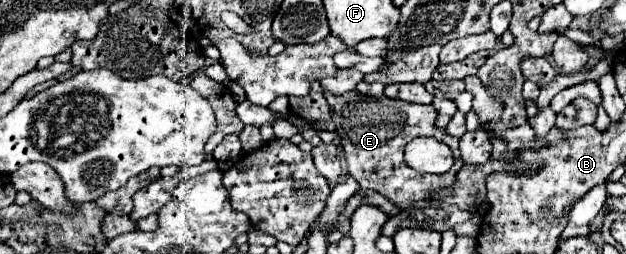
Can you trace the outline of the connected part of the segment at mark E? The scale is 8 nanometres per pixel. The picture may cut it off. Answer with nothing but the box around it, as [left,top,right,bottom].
[324,91,462,209]

